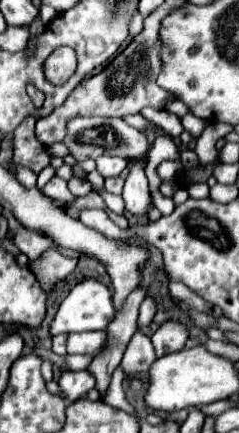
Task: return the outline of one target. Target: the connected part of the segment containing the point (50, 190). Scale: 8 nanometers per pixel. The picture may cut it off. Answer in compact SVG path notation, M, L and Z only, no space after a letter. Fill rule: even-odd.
M53 177L51 181L47 181L47 185L43 187L43 193L55 201L59 201L63 207L71 207L75 203L75 197L71 195L71 191L67 189L67 181Z

